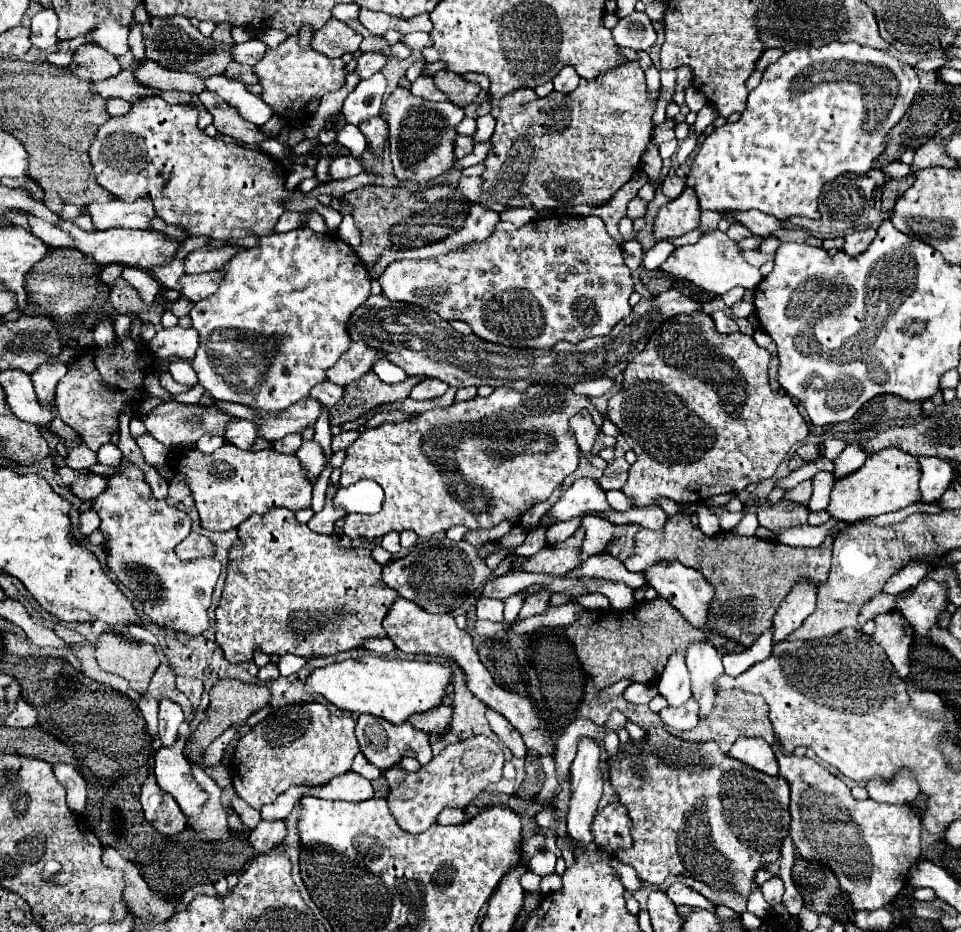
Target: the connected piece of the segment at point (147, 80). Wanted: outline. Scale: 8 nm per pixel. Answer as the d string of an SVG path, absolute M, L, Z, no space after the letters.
M144 60L144 64L134 70L134 76L138 78L138 82L160 90L180 90L180 92L192 92L192 94L200 94L206 90L204 86L206 78L190 72L168 70L156 64L154 60Z

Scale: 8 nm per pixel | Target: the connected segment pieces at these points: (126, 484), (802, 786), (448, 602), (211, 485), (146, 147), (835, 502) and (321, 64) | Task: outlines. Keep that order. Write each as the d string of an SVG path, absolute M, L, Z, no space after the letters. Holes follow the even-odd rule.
M128 460L120 462L122 472L110 476L108 488L94 500L92 510L98 512L102 518L100 530L106 532L106 546L108 546L108 566L116 574L116 578L124 584L132 584L130 590L142 600L144 612L150 618L152 624L170 628L170 630L184 630L186 634L202 634L208 624L208 606L210 596L216 586L216 580L220 576L220 562L214 558L206 560L194 560L194 562L182 562L174 554L174 546L184 540L190 532L190 516L186 512L180 512L176 506L170 506L166 500L156 500L150 492L150 486L144 480L144 472L130 464Z
M778 742L772 746L780 764L780 774L790 784L790 836L796 848L796 854L806 860L822 860L840 880L840 888L848 892L852 906L856 910L876 910L890 904L890 900L902 890L908 870L920 860L922 852L922 824L918 814L910 804L880 804L874 800L854 800L850 788L816 760L806 756L786 756L780 752Z
M448 538L426 540L422 544L422 548L414 546L414 550L408 556L388 562L382 570L382 580L386 586L394 588L402 598L416 602L424 610L428 610L432 614L446 614L450 610L460 608L486 580L494 578L496 574L504 574L508 570L514 570L514 566L524 564L528 560L526 556L514 554L510 548L504 548L498 540L490 540L484 546L472 546L466 540L452 542ZM484 546L490 548L488 556L504 552L504 560L500 562L500 566L496 570L486 564L488 556L482 558L478 554L478 550Z
M224 444L214 454L178 452L176 470L190 484L200 522L208 530L224 532L240 526L252 514L266 514L270 508L300 510L310 508L312 484L296 454L282 454L274 448L244 452L234 444Z
M152 96L132 104L132 110L128 114L114 116L106 124L102 124L96 140L90 146L90 158L98 184L126 202L132 202L136 198L150 198L154 202L156 216L164 218L164 222L168 224L184 226L192 236L228 240L252 234L272 234L278 218L284 212L282 200L290 196L290 192L284 190L288 172L282 162L278 164L268 154L262 156L258 148L244 148L236 142L210 138L198 128L196 122L198 106L194 102L172 106L166 100Z
M896 448L882 450L874 456L868 456L866 464L858 468L854 474L834 482L832 494L830 494L830 516L844 520L844 522L856 522L868 516L878 516L884 512L896 512L900 508L906 508L908 504L918 502L916 500L916 488L920 482L920 464L914 456L902 454Z
M290 36L278 48L270 48L264 58L254 66L256 76L262 84L262 100L274 108L276 114L284 116L288 122L304 122L306 104L314 96L324 96L332 90L342 88L344 84L344 62L340 58L326 58L312 48L300 48L298 36Z

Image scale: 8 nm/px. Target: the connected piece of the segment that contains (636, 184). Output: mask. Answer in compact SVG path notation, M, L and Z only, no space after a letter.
M638 172L630 182L626 182L606 204L602 206L572 206L568 208L568 214L574 216L598 216L608 226L608 232L612 232L612 238L622 244L622 236L618 232L620 220L626 216L626 206L632 198L636 198L636 192L648 182L648 176L644 172Z

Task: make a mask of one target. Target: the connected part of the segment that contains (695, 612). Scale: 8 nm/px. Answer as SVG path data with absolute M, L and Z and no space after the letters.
M660 560L660 562L652 564L652 566L648 566L642 574L646 578L646 584L652 586L660 596L664 596L674 608L678 608L686 620L690 620L698 628L704 628L704 620L706 620L706 614L710 610L714 590L710 588L710 584L704 580L704 576L698 570L686 568L682 564L672 566L672 562Z

